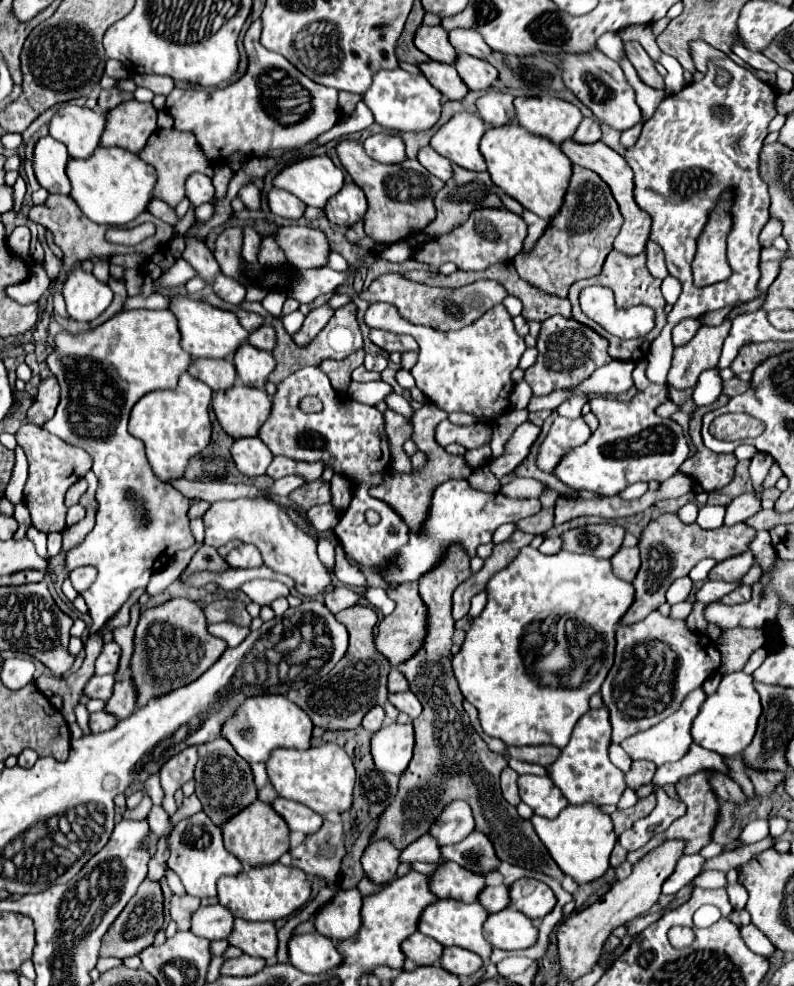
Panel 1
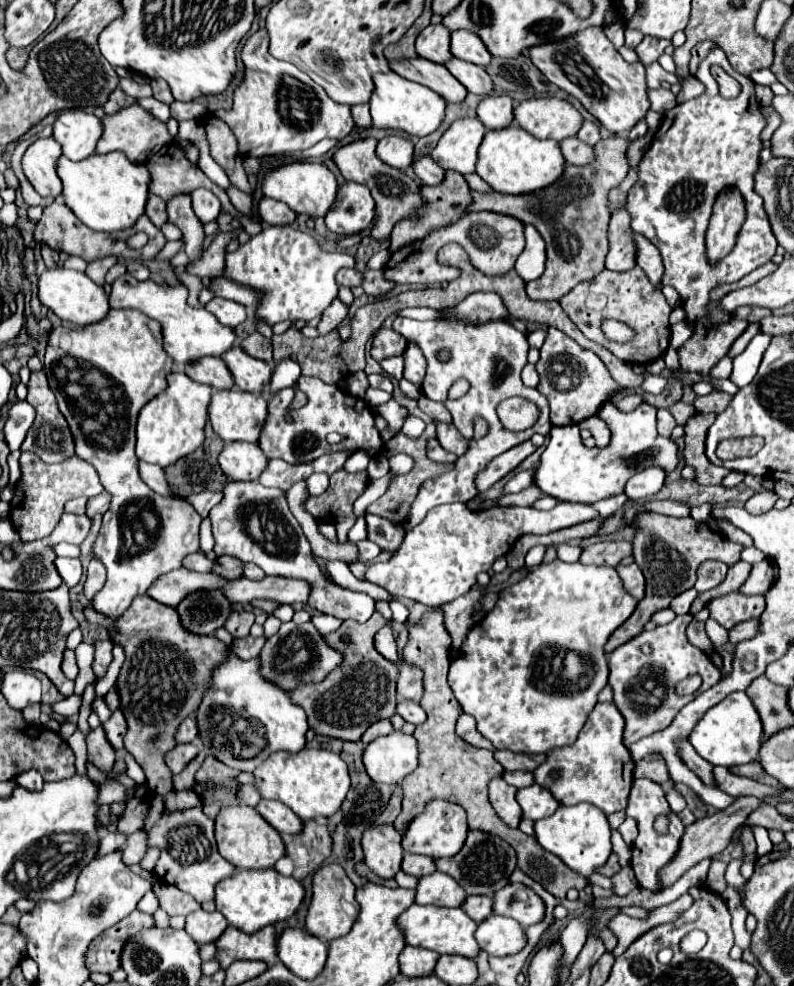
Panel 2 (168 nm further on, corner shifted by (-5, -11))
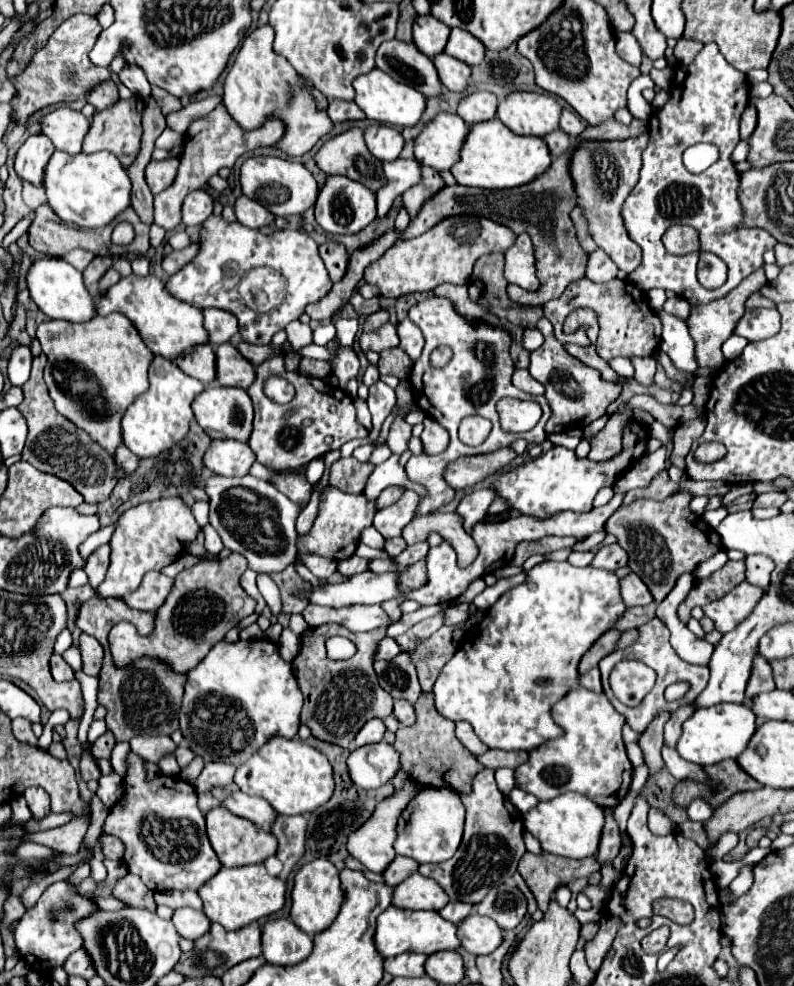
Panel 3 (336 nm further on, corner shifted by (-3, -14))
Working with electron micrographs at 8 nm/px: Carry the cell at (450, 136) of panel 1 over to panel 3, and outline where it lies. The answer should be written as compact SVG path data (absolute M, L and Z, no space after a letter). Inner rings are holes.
M438 114L416 138L416 160L438 172L450 170L460 160L468 130L470 124L466 124L458 114Z

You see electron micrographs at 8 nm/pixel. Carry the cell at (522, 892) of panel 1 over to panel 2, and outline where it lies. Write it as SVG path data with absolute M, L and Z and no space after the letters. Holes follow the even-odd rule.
M508 883L494 895L494 915L512 917L522 927L530 927L544 917L544 903L530 887Z

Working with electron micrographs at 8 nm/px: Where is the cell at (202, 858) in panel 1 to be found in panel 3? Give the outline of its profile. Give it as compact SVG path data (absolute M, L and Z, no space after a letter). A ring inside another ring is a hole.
M130 752L128 756L128 774L124 782L128 784L124 796L110 808L110 814L104 822L104 832L118 836L126 844L126 854L124 854L124 864L128 866L128 872L136 874L142 878L142 882L152 890L152 892L162 892L162 890L198 890L214 878L222 864L212 850L208 836L206 836L206 820L204 814L198 808L198 798L186 780L180 776L156 776L152 782L146 782L146 770L142 766L142 758L134 756Z

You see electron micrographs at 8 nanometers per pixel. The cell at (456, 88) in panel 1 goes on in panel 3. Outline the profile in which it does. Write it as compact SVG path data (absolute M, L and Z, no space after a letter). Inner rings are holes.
M388 40L378 48L376 68L390 74L396 82L414 86L426 98L442 94L442 82L438 78L434 62L420 54L414 44L400 40Z

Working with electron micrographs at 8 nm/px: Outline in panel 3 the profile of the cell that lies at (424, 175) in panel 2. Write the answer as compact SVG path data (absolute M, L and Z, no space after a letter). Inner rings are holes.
M396 158L394 162L384 162L384 172L388 178L388 184L384 190L378 190L378 218L384 218L398 194L412 188L416 182L422 180L420 162L416 160L404 160Z

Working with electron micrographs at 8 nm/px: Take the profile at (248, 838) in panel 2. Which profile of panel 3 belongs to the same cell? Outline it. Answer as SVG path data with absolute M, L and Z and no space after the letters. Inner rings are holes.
M224 806L212 808L206 814L206 826L208 826L210 844L212 844L214 852L218 854L222 866L238 868L238 866L248 866L248 864L262 864L268 856L274 856L278 850L278 842L270 832L262 830L260 826L256 826L244 818L238 818Z

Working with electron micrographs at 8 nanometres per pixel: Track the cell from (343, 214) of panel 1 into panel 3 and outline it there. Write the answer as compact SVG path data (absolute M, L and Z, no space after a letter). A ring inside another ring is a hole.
M328 176L326 184L320 188L320 198L318 198L314 210L316 210L316 222L326 232L356 234L376 218L376 196L360 182L354 182L354 180L348 180L342 176Z

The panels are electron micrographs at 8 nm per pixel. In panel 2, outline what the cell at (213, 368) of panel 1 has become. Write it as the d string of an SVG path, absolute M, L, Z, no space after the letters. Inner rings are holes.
M200 359L198 363L186 365L186 375L198 383L210 385L212 389L232 389L234 379L222 359Z

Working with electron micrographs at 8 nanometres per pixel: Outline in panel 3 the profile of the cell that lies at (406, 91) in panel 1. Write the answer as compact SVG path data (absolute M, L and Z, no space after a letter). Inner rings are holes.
M374 68L368 74L362 74L360 78L356 78L356 104L364 110L364 114L370 120L376 120L380 124L390 124L390 126L416 126L426 110L426 96L420 94L418 90L414 90L412 86L402 86L396 80L392 80L388 74L384 74L382 70Z

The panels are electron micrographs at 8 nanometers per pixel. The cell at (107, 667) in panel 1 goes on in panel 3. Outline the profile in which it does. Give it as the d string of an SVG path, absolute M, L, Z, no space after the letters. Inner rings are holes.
M82 634L80 636L80 650L82 650L84 672L88 676L98 676L100 668L102 668L102 658L104 658L104 650L102 650L100 642L94 636Z

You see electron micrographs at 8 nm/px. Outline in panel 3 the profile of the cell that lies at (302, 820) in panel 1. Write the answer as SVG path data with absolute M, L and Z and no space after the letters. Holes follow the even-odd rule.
M236 792L224 800L224 806L234 812L240 818L246 818L254 822L256 826L264 828L266 832L272 830L272 824L276 822L276 810L262 798L248 796L244 792Z

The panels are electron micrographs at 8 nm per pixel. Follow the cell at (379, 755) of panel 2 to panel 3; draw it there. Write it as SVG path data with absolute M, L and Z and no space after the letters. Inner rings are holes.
M388 742L368 744L356 748L348 758L348 772L352 782L364 790L380 788L390 782L400 770L400 752Z

